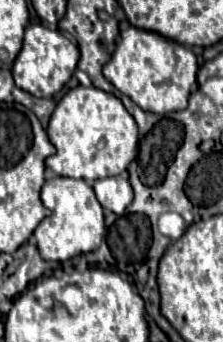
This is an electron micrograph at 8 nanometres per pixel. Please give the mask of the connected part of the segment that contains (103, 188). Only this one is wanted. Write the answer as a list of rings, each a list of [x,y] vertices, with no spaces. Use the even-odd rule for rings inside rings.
[[[127,176],[101,178],[93,184],[93,188],[95,188],[95,194],[97,194],[101,206],[115,214],[123,214],[133,200],[133,190],[131,190]]]

